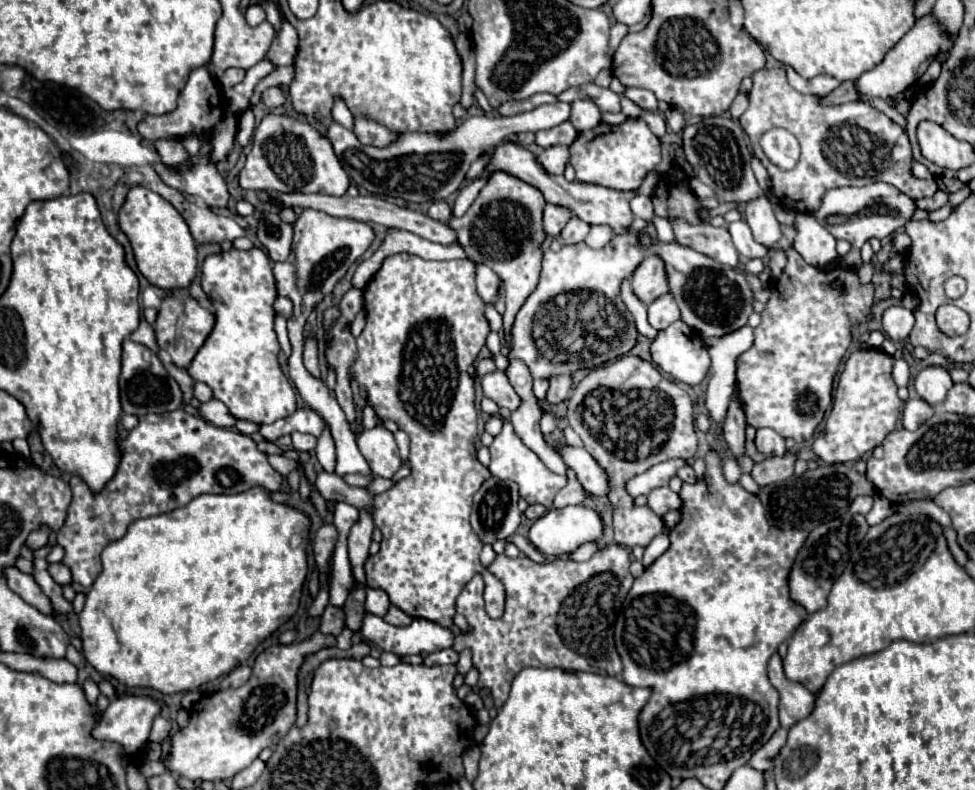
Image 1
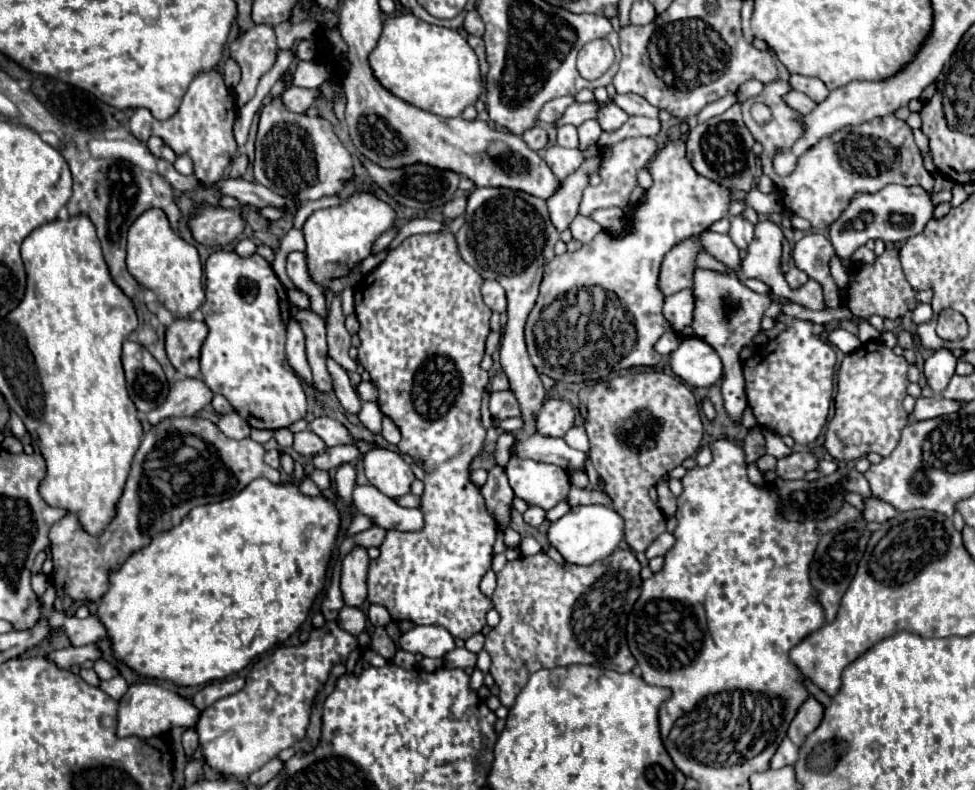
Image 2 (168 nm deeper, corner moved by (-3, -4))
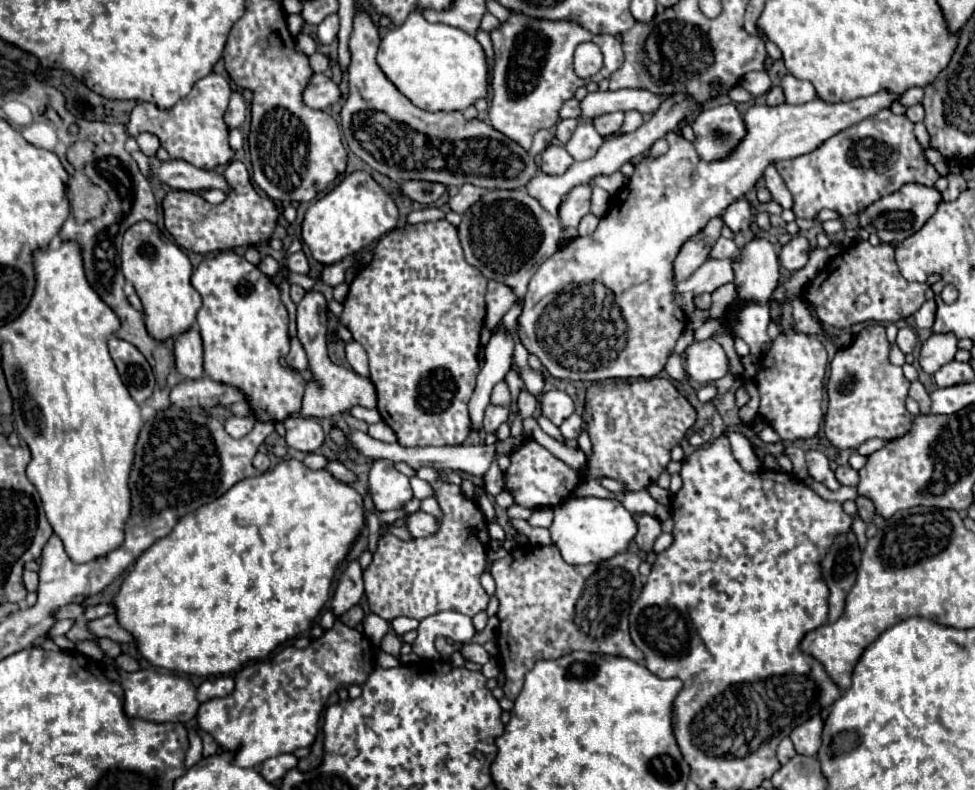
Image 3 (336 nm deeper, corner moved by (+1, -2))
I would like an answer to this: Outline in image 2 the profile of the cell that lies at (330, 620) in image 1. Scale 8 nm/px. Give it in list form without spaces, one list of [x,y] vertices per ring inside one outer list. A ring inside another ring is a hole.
[[[343,606],[337,618],[337,624],[347,630],[353,636],[359,636],[365,630],[367,624],[367,616],[359,610],[359,608],[351,608],[351,606]]]

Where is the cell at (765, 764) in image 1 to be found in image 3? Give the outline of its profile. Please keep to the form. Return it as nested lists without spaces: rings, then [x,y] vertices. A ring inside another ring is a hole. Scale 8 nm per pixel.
[[[785,738],[781,744],[779,744],[779,748],[777,748],[777,760],[781,762],[781,764],[785,764],[789,758],[793,758],[797,752],[795,752],[795,748],[793,748],[793,742],[789,740],[789,738]]]

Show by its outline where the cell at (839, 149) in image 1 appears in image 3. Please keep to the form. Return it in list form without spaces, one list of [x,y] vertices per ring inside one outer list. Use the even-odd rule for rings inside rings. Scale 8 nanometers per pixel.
[[[891,110],[861,120],[823,142],[821,148],[791,160],[773,162],[793,196],[797,218],[813,220],[819,210],[829,208],[841,216],[857,214],[869,202],[899,190],[907,182],[933,186],[939,178],[935,168],[925,162],[923,148],[913,134],[913,122]]]

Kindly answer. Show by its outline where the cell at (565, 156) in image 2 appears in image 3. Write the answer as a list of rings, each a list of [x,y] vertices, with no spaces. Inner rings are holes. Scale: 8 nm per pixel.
[[[557,144],[547,146],[547,150],[543,152],[543,160],[541,160],[541,170],[545,174],[563,174],[569,166],[573,164],[573,156]]]

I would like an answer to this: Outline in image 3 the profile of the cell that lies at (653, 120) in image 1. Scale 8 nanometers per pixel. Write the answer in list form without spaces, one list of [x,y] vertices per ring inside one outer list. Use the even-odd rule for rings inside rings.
[[[627,112],[625,114],[625,122],[623,122],[623,126],[621,126],[621,130],[617,132],[617,134],[627,134],[627,132],[633,132],[633,130],[637,130],[639,126],[643,124],[643,116],[639,114],[639,112]]]

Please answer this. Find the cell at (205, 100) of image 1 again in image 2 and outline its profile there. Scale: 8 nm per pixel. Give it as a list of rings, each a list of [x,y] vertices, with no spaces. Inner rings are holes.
[[[211,70],[195,76],[183,96],[179,110],[171,118],[161,122],[153,118],[147,108],[137,108],[131,116],[131,134],[144,142],[150,136],[158,136],[169,148],[173,148],[175,154],[187,154],[193,160],[195,174],[185,178],[185,186],[187,190],[195,190],[199,182],[213,184],[221,180],[223,170],[227,168],[227,164],[231,164],[233,156],[237,154],[237,142],[233,138],[235,108],[235,98],[225,86],[223,76],[217,70]]]

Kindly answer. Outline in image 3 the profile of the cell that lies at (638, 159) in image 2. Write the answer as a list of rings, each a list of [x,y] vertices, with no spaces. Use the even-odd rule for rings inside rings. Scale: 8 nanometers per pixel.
[[[591,186],[573,188],[561,204],[559,218],[563,226],[577,226],[579,220],[591,212]]]

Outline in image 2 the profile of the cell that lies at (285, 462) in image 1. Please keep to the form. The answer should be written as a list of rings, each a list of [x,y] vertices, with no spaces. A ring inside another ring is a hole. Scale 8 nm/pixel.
[[[313,470],[313,472],[311,472],[311,478],[313,478],[313,482],[315,482],[321,490],[327,490],[327,488],[331,486],[331,476],[329,476],[329,472],[325,472],[325,470]]]

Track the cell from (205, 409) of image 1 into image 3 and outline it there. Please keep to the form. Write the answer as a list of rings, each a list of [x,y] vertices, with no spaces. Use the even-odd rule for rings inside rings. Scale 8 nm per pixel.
[[[229,416],[225,420],[225,432],[233,438],[243,438],[253,430],[253,420],[251,418],[241,418],[241,416]]]

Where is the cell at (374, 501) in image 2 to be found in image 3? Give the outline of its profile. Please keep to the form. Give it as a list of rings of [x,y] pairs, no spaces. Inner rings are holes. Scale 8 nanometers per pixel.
[[[421,510],[413,512],[407,516],[407,530],[411,532],[411,536],[419,538],[419,536],[429,536],[437,532],[437,518],[431,514],[425,514]]]

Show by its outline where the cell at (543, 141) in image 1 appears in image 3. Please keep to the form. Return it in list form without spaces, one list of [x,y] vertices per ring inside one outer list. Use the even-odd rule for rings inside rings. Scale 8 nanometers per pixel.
[[[559,120],[557,128],[555,128],[555,138],[561,142],[561,144],[567,144],[567,140],[571,138],[573,130],[577,128],[579,120]]]

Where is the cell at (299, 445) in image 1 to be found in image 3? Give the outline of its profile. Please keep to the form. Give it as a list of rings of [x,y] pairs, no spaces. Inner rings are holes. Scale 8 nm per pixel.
[[[287,418],[283,424],[287,428],[287,434],[285,434],[287,446],[295,450],[311,454],[311,452],[317,452],[325,442],[325,434],[319,422],[313,418]]]

